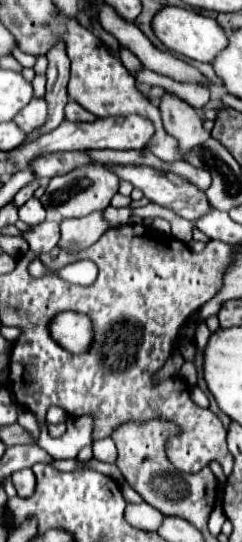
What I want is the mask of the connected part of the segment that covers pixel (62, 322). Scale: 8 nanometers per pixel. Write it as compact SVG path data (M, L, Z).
M60 312L50 322L50 334L62 348L70 352L82 352L90 344L92 328L90 320L84 314Z

